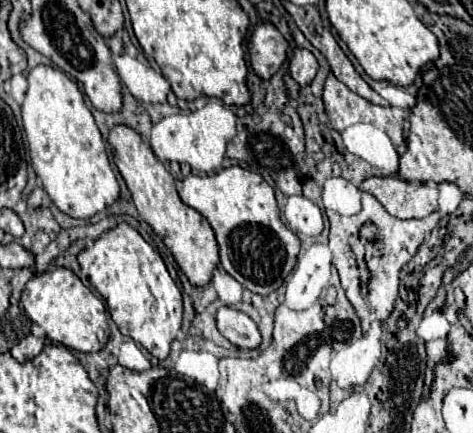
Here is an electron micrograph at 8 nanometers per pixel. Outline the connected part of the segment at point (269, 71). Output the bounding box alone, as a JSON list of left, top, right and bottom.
[249,22,287,82]

